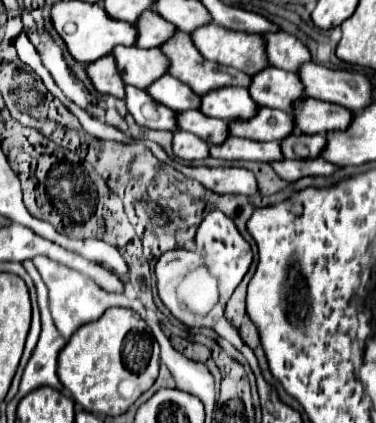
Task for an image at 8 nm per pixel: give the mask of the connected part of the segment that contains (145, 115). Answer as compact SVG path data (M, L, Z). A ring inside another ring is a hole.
M127 86L125 88L125 104L129 112L133 114L135 122L145 128L155 128L155 130L169 130L177 132L177 112L171 108L165 108L163 104L157 104L145 90Z

